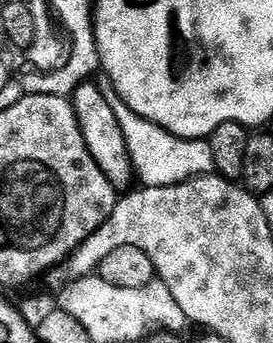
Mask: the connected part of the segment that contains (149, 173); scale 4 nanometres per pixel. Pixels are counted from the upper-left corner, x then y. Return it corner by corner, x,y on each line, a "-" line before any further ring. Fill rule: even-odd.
114,91
107,93
107,102
113,115
117,115
117,123
121,123
121,131
125,135
138,180
143,180
142,184
146,188
166,189
169,185
181,185
195,177
205,177
216,172
210,140
187,141
184,137
173,136
149,119
134,113

